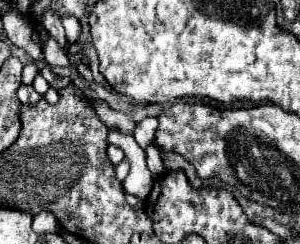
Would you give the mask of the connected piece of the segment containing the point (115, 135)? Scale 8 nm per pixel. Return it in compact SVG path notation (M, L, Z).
M109 128L109 132L107 132L107 142L119 146L119 148L125 152L127 160L131 162L131 172L129 172L129 176L125 178L123 188L125 188L129 194L137 196L139 200L145 200L145 198L149 196L149 192L151 192L151 186L153 186L153 176L151 176L151 172L149 172L149 168L147 168L145 152L139 148L139 144L135 142L135 138L133 138L131 134L119 132L119 130L115 130L115 128Z

